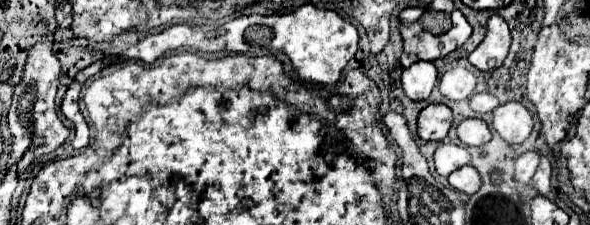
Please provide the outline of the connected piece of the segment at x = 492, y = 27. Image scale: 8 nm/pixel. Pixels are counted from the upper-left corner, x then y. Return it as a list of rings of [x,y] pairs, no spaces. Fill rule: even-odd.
[[[491,16],[489,24],[487,24],[487,36],[485,40],[469,54],[469,62],[483,70],[483,72],[493,72],[495,68],[499,68],[509,52],[511,46],[511,34],[509,34],[509,26],[501,16]]]

